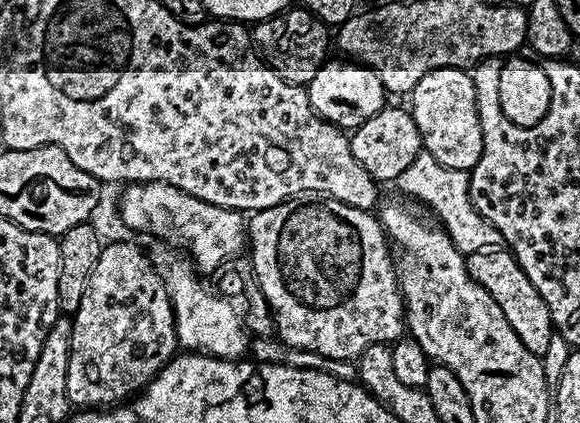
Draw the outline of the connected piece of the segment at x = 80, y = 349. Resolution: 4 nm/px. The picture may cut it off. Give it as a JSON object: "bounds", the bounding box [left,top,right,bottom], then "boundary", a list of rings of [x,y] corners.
{"bounds":[69,241,177,407],"boundary":[[[115,241],[104,244],[101,255],[97,259],[97,267],[93,267],[93,275],[89,275],[89,283],[85,287],[85,295],[81,295],[81,307],[73,314],[71,322],[71,354],[69,355],[69,399],[71,405],[75,407],[114,407],[128,399],[140,394],[147,388],[159,372],[162,371],[171,358],[177,352],[177,342],[175,340],[175,312],[171,306],[171,298],[167,295],[167,282],[164,274],[143,254],[143,249],[139,245],[134,245],[131,241]]]}

